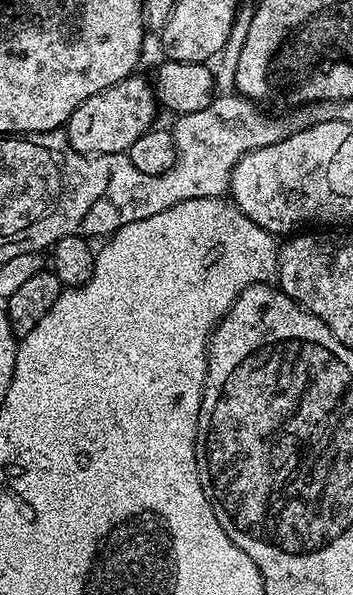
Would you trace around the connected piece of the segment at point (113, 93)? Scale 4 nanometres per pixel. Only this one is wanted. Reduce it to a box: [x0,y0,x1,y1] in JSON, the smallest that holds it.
[66,74,158,156]

